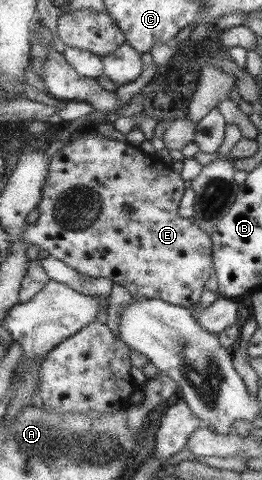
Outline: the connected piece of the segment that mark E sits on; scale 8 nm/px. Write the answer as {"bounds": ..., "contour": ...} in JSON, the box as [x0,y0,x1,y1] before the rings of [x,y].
{"bounds":[21,132,212,309],"contour":[[[93,132],[68,142],[51,158],[47,180],[43,186],[43,197],[37,206],[40,215],[33,224],[24,225],[21,242],[23,242],[25,248],[38,246],[40,251],[44,250],[50,256],[65,262],[70,268],[78,271],[80,275],[107,278],[112,280],[113,283],[124,286],[134,299],[159,298],[164,302],[175,303],[176,306],[190,309],[200,300],[200,294],[204,292],[204,284],[212,274],[212,240],[210,240],[211,235],[201,229],[194,219],[180,216],[179,204],[184,190],[186,190],[186,182],[180,178],[180,174],[174,172],[173,169],[170,170],[162,160],[158,160],[158,156],[146,156],[144,152],[140,152],[138,148],[134,148],[130,144],[124,144],[124,142],[118,142]]]}

